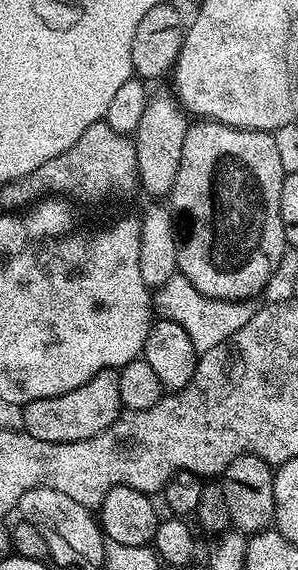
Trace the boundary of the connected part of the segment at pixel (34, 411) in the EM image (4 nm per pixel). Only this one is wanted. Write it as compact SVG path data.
M115 369L98 371L82 387L74 387L74 391L66 391L62 395L54 395L46 399L34 399L29 405L23 406L23 432L34 435L34 439L42 439L50 443L63 441L81 441L90 439L106 427L118 420L122 412L118 395L118 372Z

